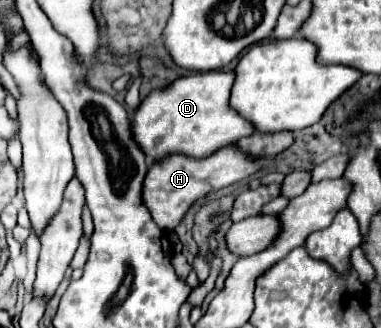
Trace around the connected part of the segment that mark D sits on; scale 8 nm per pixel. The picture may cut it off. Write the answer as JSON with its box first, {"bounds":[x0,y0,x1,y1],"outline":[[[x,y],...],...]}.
{"bounds":[131,71,255,161],"outline":[[[209,71],[209,73],[195,73],[187,77],[179,77],[175,83],[171,83],[165,89],[155,89],[135,111],[131,123],[133,123],[133,137],[145,151],[145,155],[151,161],[157,161],[169,153],[183,153],[191,157],[205,157],[215,153],[217,149],[237,143],[241,137],[247,137],[255,131],[255,127],[243,119],[235,109],[229,105],[231,87],[235,81],[235,71]]]}

